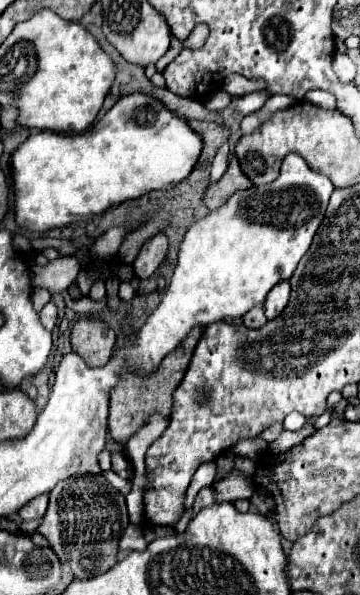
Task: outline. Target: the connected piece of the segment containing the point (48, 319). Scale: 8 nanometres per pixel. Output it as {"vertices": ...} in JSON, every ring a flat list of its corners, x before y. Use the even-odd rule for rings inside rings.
{"vertices":[[53,302,45,304,43,310,39,312,39,316,41,316,41,324,43,324,47,330,53,330,53,328,55,328,55,322,57,322,57,308,55,308]]}

